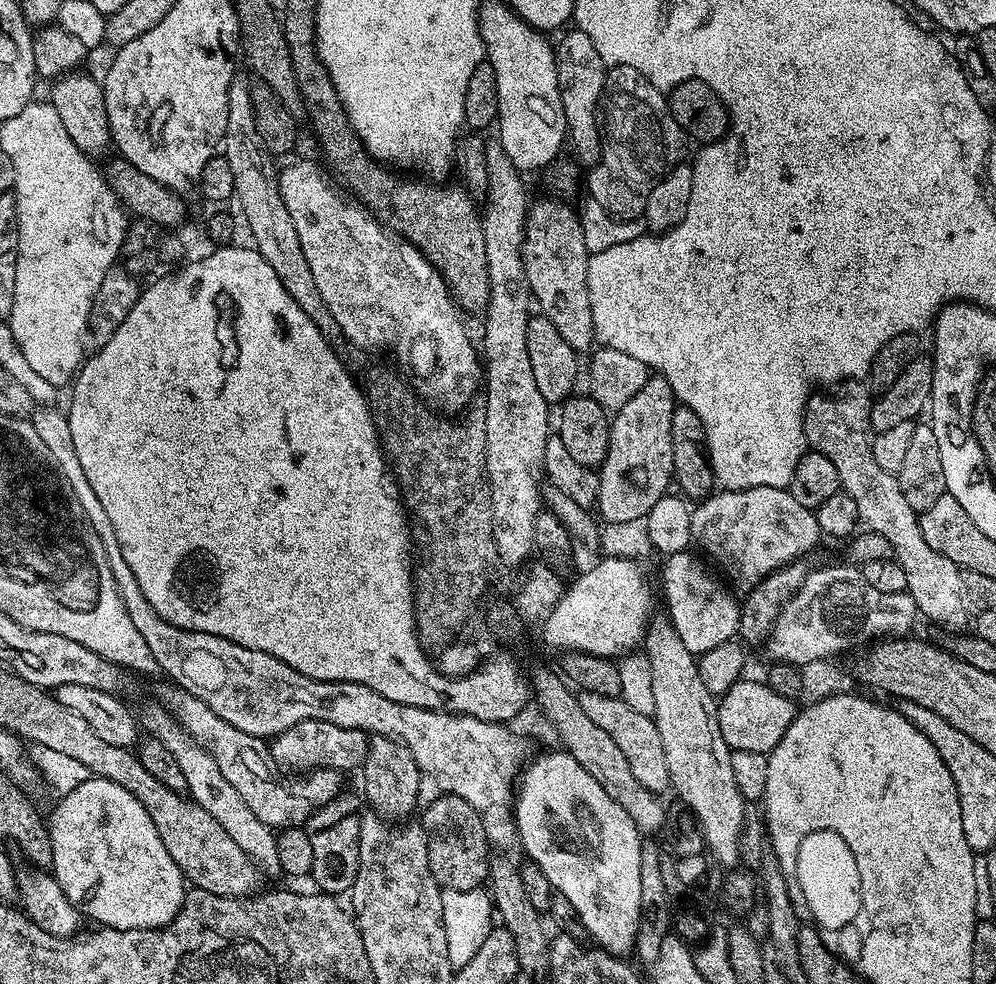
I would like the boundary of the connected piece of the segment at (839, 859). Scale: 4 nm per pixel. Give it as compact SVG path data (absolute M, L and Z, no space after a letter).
M812 832L806 838L802 838L796 845L796 884L804 895L804 904L808 912L813 916L815 927L825 933L836 932L844 928L857 915L861 915L860 907L860 875L858 874L858 862L854 862L854 854L846 846L846 842L839 838L833 838L827 832Z

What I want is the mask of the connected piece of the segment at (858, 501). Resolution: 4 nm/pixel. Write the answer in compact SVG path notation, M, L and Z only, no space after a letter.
M815 401L809 408L804 422L804 438L807 447L814 452L826 454L838 470L841 489L850 494L854 506L858 506L860 523L869 532L882 534L890 542L893 557L906 570L908 592L916 603L916 611L921 617L945 624L948 628L969 627L970 613L966 602L966 585L962 582L962 570L950 558L938 554L926 546L922 538L919 515L906 502L900 481L878 462L874 462L872 451L864 445L863 430L868 413L867 401Z

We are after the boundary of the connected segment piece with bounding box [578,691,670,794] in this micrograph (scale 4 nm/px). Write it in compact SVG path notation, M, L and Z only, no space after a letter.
M581 691L578 699L583 713L601 730L606 730L606 734L614 738L618 750L626 754L626 762L630 762L634 778L638 778L646 790L657 794L664 794L664 791L667 793L670 788L670 770L666 770L666 750L662 750L662 734L658 734L655 719L646 714L638 714L638 710L630 710L624 700L614 696Z

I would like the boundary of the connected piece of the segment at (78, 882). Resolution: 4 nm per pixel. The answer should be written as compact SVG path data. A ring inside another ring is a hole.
M91 778L80 786L61 795L47 821L48 837L52 843L51 875L55 876L62 894L80 911L81 917L97 920L97 925L106 928L163 928L180 912L184 905L186 881L178 870L174 858L162 846L162 838L146 814L146 806L130 794L118 782Z

